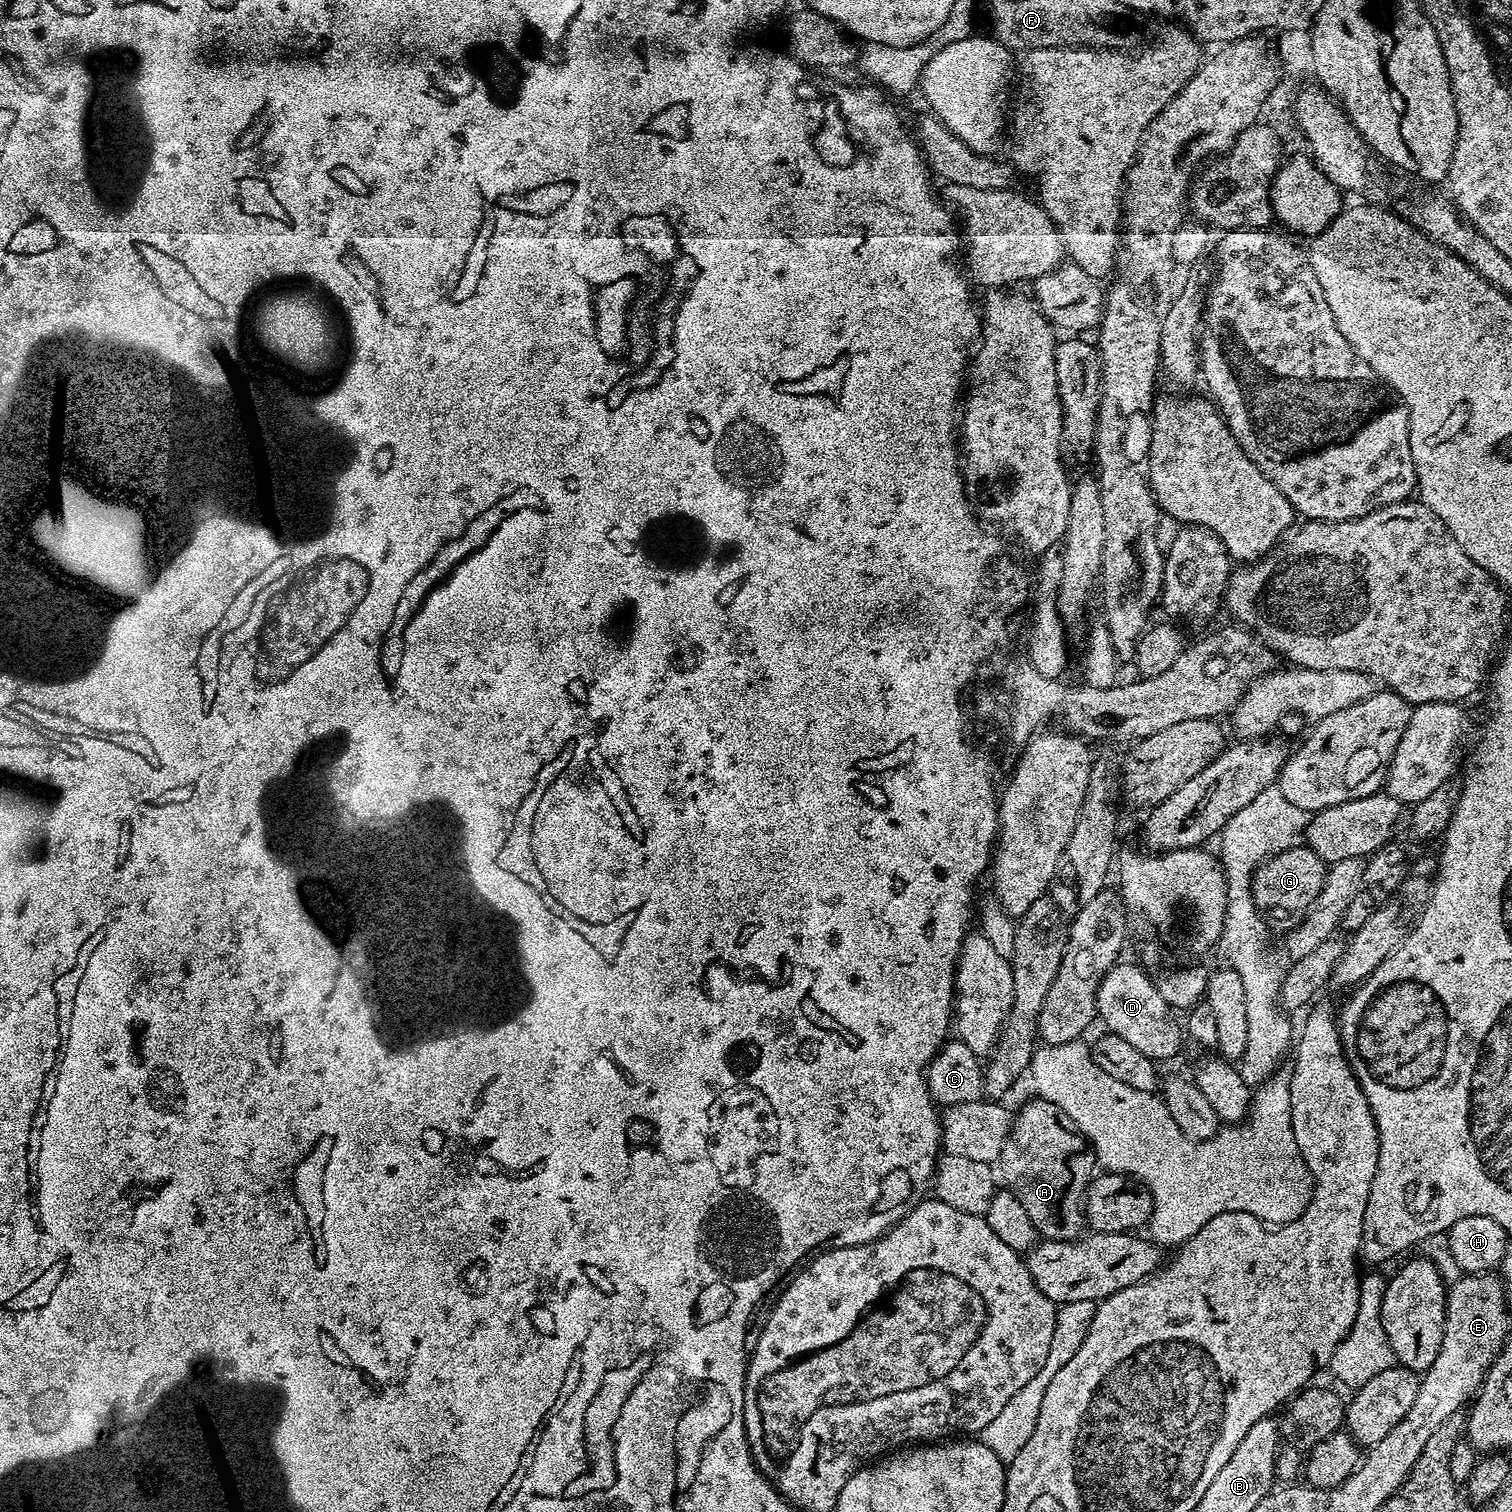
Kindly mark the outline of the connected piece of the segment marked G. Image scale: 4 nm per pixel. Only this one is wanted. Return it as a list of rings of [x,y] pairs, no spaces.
[[[1306,846],[1287,848],[1267,857],[1252,873],[1254,906],[1262,913],[1269,929],[1291,930],[1304,919],[1308,905],[1318,898],[1324,885],[1326,865]]]

